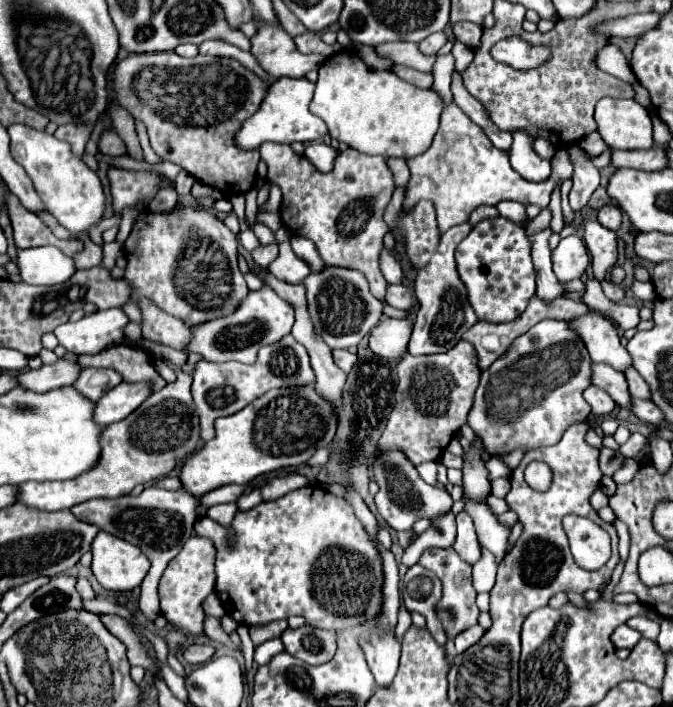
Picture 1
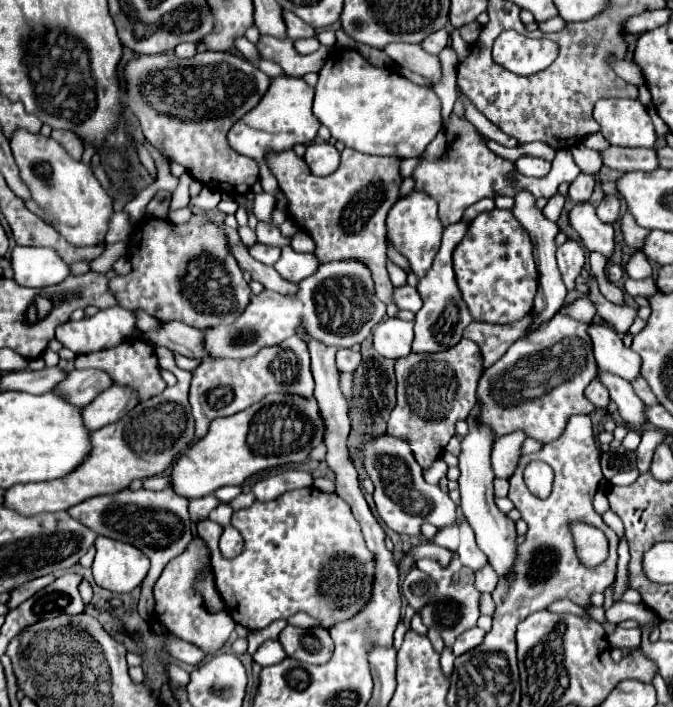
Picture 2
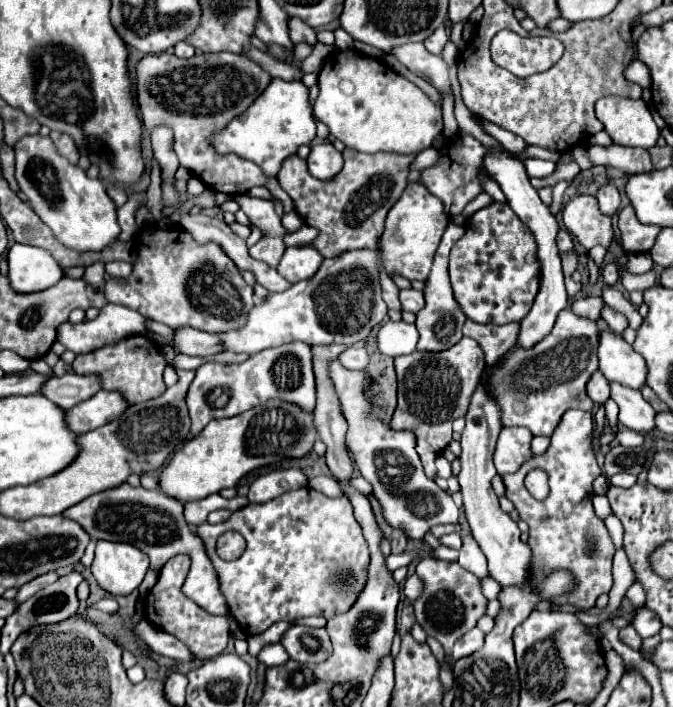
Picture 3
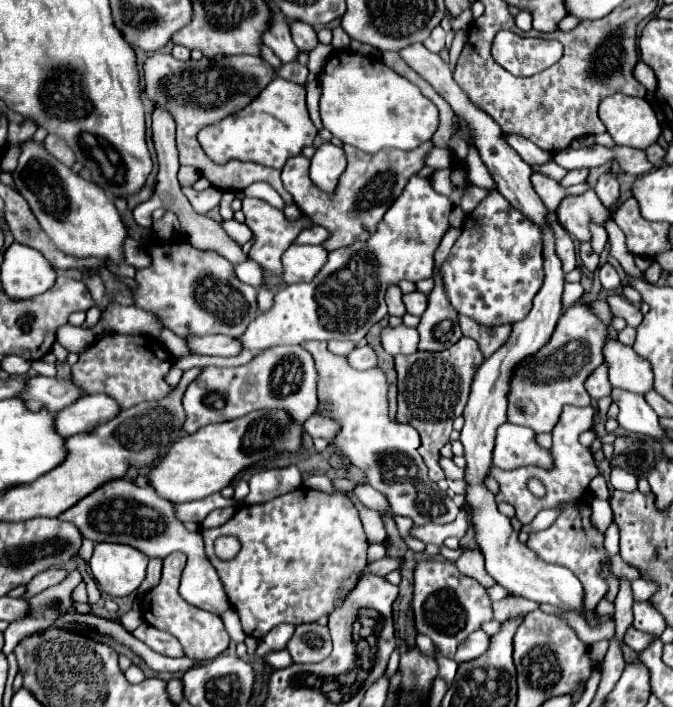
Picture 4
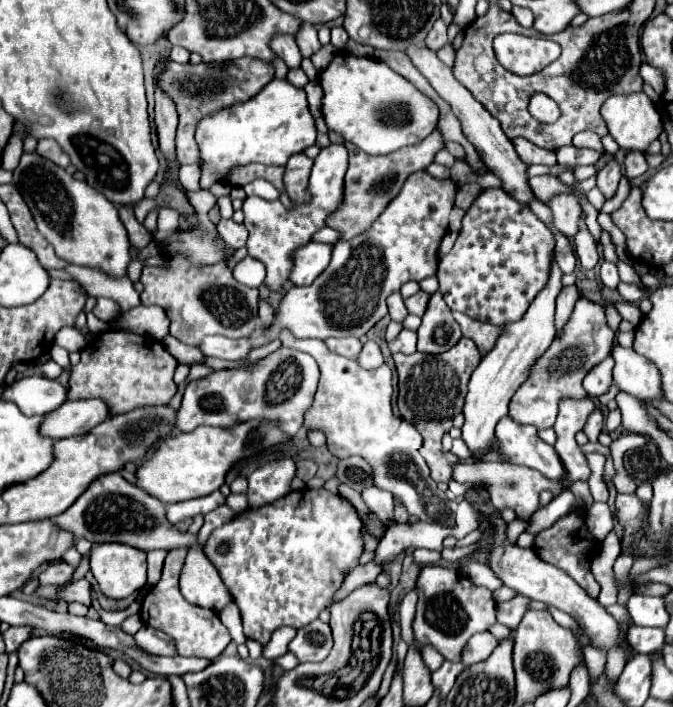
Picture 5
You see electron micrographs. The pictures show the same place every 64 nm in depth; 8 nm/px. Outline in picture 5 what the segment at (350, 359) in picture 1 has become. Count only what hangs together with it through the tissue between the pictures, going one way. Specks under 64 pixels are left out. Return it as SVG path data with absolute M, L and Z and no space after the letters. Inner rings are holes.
M368 340L368 342L362 346L362 350L360 350L358 358L356 358L356 364L358 364L360 368L366 368L366 370L370 370L370 368L376 368L376 366L382 366L382 364L384 364L382 354L380 354L380 348L376 346L376 342Z

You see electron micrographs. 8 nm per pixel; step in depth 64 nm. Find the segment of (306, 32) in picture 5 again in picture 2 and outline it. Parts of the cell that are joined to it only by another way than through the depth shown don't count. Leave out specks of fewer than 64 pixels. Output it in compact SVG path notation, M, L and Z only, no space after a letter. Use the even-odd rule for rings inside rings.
M284 10L282 18L284 18L284 24L286 24L286 34L288 34L288 38L292 38L292 40L310 38L310 36L316 34L312 26L304 24L300 18L296 18L296 14L290 14L288 10Z

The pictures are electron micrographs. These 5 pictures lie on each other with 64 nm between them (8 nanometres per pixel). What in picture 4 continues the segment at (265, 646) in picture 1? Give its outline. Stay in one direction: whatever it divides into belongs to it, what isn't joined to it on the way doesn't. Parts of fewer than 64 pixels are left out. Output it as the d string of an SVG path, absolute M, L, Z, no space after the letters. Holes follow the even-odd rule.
M276 650L276 652L268 652L268 656L264 656L264 662L270 664L272 668L284 668L292 664L292 658L286 650Z

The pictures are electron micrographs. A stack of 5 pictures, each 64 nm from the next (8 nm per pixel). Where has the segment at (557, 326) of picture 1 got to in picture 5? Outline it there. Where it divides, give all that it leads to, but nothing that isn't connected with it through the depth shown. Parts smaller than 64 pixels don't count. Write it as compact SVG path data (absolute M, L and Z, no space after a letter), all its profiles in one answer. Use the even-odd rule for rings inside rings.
M580 298L564 328L558 330L552 346L534 362L528 378L520 384L520 388L512 396L510 418L520 424L536 426L538 430L552 428L558 416L558 402L562 398L580 400L588 396L586 390L582 388L582 380L596 364L600 364L608 356L608 350L612 350L614 346L614 338L616 332L606 324L604 306Z

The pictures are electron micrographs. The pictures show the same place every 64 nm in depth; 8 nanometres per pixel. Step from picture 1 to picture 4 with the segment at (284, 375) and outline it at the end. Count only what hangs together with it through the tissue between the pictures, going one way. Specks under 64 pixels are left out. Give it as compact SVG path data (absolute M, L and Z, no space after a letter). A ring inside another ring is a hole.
M274 346L254 356L248 364L236 368L206 366L184 394L184 408L186 408L184 430L188 434L194 434L198 428L206 424L234 420L252 410L262 408L288 410L292 418L302 424L318 408L316 382L318 372L314 368L314 358L302 346Z

